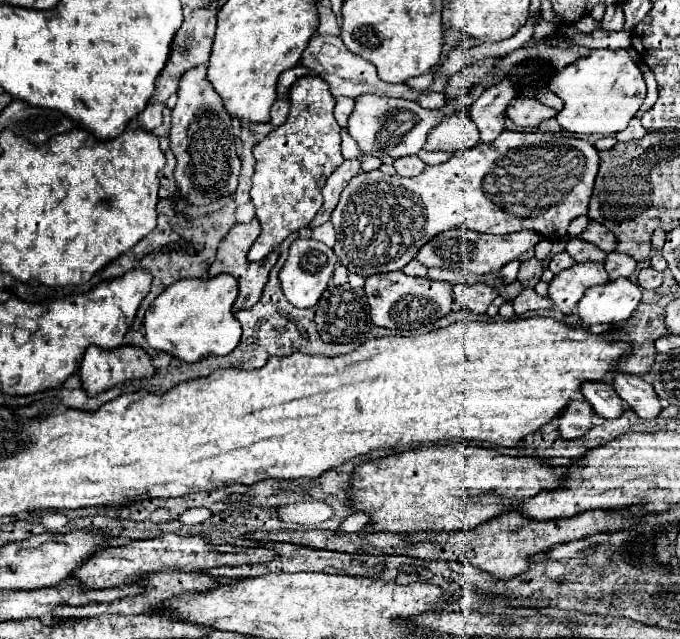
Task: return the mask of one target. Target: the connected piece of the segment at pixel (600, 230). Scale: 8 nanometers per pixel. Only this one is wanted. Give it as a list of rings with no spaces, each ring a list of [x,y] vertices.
[[[595,222],[589,224],[589,228],[581,234],[581,238],[595,244],[597,248],[601,248],[607,254],[613,252],[617,246],[617,238],[613,236],[613,232],[609,232],[609,228],[605,228],[603,224],[595,224]]]

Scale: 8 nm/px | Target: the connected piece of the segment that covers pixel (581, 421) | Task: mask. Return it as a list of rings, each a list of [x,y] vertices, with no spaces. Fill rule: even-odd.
[[[573,402],[565,412],[557,418],[559,420],[559,432],[565,440],[583,438],[591,426],[593,426],[593,408],[589,402]]]

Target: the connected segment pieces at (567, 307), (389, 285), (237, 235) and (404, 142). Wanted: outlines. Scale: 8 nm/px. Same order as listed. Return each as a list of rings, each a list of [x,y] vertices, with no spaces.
[[[595,262],[575,264],[573,268],[559,272],[549,282],[549,298],[563,314],[571,314],[589,286],[605,282],[609,282],[609,276],[601,264]]]
[[[403,272],[369,276],[365,280],[363,290],[367,294],[367,302],[369,302],[369,308],[371,308],[369,310],[371,322],[375,326],[383,326],[383,328],[417,330],[421,326],[433,324],[435,320],[447,316],[451,312],[451,304],[453,304],[449,282],[407,276]]]
[[[253,218],[247,224],[235,224],[227,232],[225,240],[221,240],[221,244],[217,248],[217,258],[211,264],[211,268],[209,268],[209,276],[217,276],[217,274],[227,272],[227,274],[233,274],[237,278],[237,282],[239,282],[239,296],[235,300],[235,308],[237,310],[251,308],[253,304],[257,304],[259,298],[261,298],[263,286],[267,284],[267,276],[269,276],[269,268],[271,266],[265,266],[263,262],[249,262],[247,260],[247,252],[253,246],[253,242],[257,240],[257,236],[259,236],[259,220],[257,218]]]
[[[481,84],[481,88],[479,86],[473,88],[473,92],[469,96],[465,96],[463,100],[459,98],[455,104],[445,104],[439,110],[425,110],[417,102],[403,100],[403,98],[381,98],[381,96],[375,96],[375,94],[365,94],[365,96],[355,100],[355,110],[349,118],[347,132],[355,138],[355,142],[359,144],[363,154],[371,154],[371,156],[377,156],[377,158],[383,158],[383,156],[391,156],[391,158],[411,156],[411,154],[417,154],[423,148],[429,130],[443,116],[457,112],[461,106],[469,108],[483,94],[485,88],[487,86]]]

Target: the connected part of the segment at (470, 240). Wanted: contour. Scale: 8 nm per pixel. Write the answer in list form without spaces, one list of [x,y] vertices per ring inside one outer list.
[[[455,228],[437,234],[433,240],[429,240],[417,254],[417,260],[425,264],[427,268],[449,268],[449,270],[471,270],[473,274],[491,274],[501,270],[507,262],[517,260],[521,254],[531,250],[541,236],[535,232],[515,232],[515,234],[505,234],[505,236],[493,236],[493,234],[481,234],[475,230],[465,230],[465,228]]]

